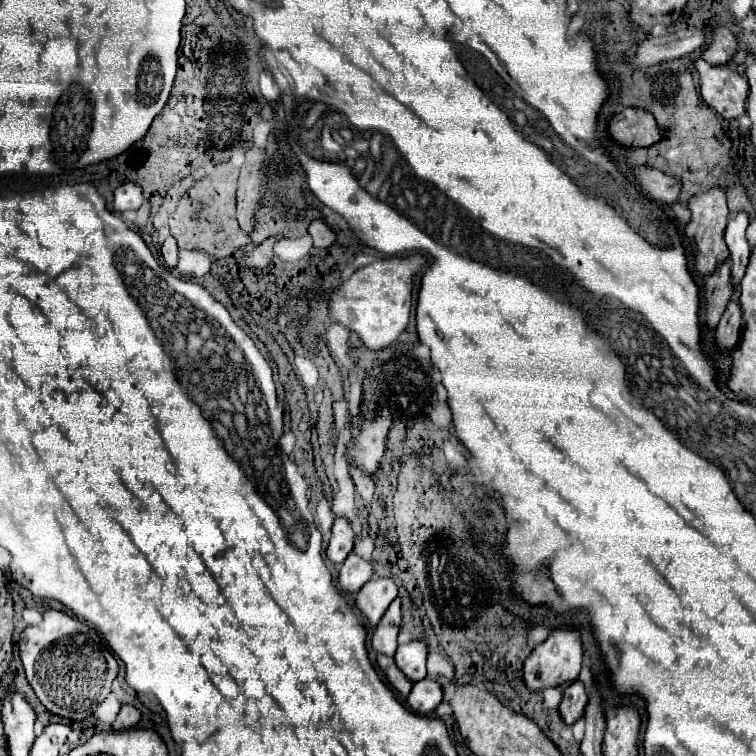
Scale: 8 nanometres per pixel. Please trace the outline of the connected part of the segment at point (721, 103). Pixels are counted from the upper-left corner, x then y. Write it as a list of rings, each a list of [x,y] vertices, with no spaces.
[[[703,59],[695,61],[701,83],[703,101],[725,119],[745,115],[745,99],[749,93],[747,79],[729,65],[711,65]]]

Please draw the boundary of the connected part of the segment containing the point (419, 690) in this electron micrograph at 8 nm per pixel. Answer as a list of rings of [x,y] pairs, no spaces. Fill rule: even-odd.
[[[421,679],[421,681],[413,683],[413,689],[411,689],[409,697],[407,697],[407,703],[409,703],[409,707],[415,713],[427,715],[427,713],[431,713],[431,711],[437,709],[437,705],[441,703],[441,699],[443,699],[443,691],[441,691],[439,681]]]

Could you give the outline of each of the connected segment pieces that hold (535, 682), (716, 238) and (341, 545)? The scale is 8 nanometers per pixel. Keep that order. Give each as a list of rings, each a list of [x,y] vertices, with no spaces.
[[[557,627],[549,633],[549,637],[539,643],[523,665],[523,677],[529,689],[543,689],[549,685],[561,685],[565,681],[575,681],[581,671],[583,661],[583,643],[581,629],[577,627]]]
[[[715,187],[715,189],[709,189],[703,195],[695,195],[689,201],[689,211],[691,211],[691,221],[685,227],[685,237],[687,237],[687,241],[693,241],[697,275],[699,277],[707,277],[707,275],[713,275],[717,271],[717,267],[729,257],[727,245],[723,241],[723,233],[725,233],[725,225],[727,225],[727,215],[729,215],[727,201],[725,201],[725,191]]]
[[[337,517],[335,523],[333,523],[333,529],[331,529],[331,539],[329,539],[329,545],[327,545],[327,559],[333,561],[333,563],[343,563],[345,557],[349,555],[349,551],[353,549],[353,529],[351,525]]]

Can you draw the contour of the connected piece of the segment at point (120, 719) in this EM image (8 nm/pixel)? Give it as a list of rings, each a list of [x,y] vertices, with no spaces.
[[[123,705],[121,707],[121,713],[117,715],[117,719],[113,721],[113,731],[125,731],[125,729],[133,729],[141,719],[141,713],[131,707],[131,705]]]

